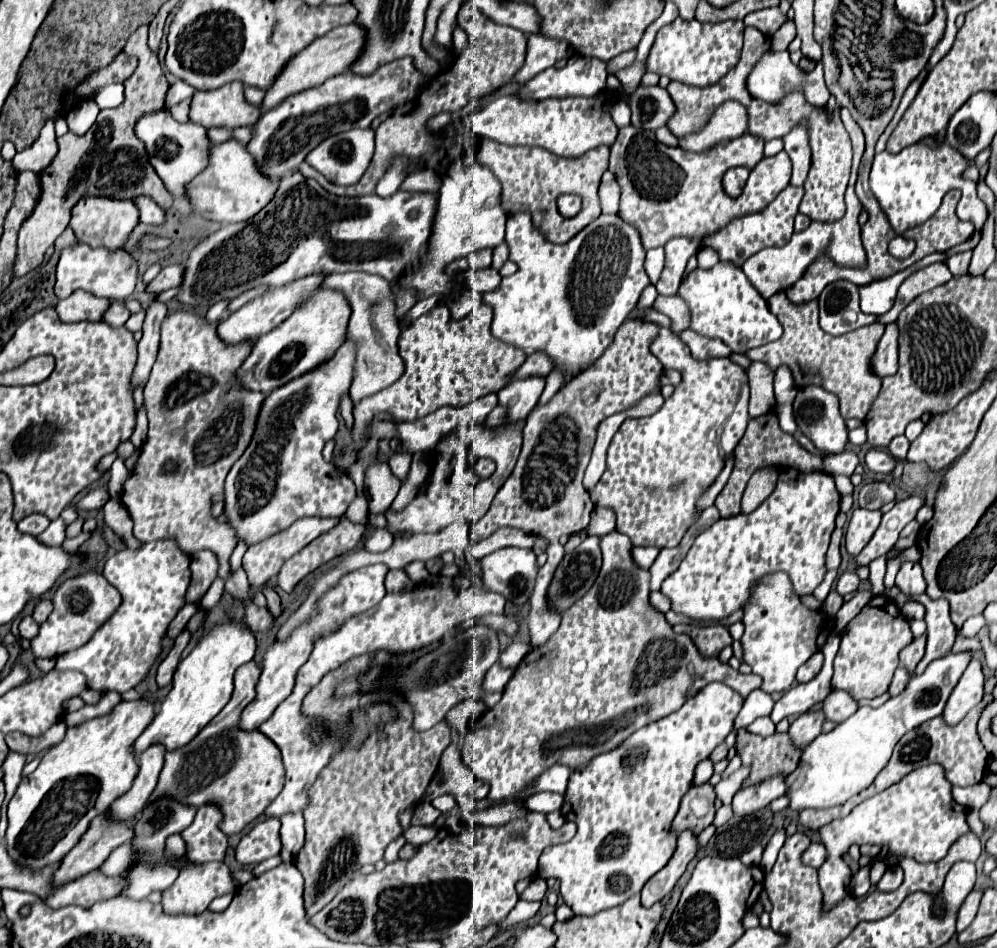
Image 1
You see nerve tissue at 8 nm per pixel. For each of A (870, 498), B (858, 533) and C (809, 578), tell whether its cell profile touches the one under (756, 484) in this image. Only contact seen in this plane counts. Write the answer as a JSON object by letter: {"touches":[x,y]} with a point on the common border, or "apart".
{"A":"apart","B":"apart","C":{"touches":[767,497]}}

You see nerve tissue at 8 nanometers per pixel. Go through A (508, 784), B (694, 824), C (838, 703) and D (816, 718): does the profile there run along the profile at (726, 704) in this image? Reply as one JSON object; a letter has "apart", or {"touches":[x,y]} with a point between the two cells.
{"A":{"touches":[662,717]},"B":{"touches":[678,809]},"C":"apart","D":"apart"}

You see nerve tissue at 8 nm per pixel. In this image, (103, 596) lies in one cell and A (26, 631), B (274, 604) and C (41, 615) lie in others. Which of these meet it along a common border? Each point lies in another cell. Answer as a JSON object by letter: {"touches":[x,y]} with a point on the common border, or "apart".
{"A":{"touches":[36,634]},"B":"apart","C":{"touches":[50,613]}}

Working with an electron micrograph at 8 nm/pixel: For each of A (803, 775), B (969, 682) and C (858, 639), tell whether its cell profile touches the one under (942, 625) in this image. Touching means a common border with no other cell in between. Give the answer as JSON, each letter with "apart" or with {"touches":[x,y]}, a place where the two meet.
{"A":{"touches":[930,662]},"B":"apart","C":{"touches":[895,605]}}

